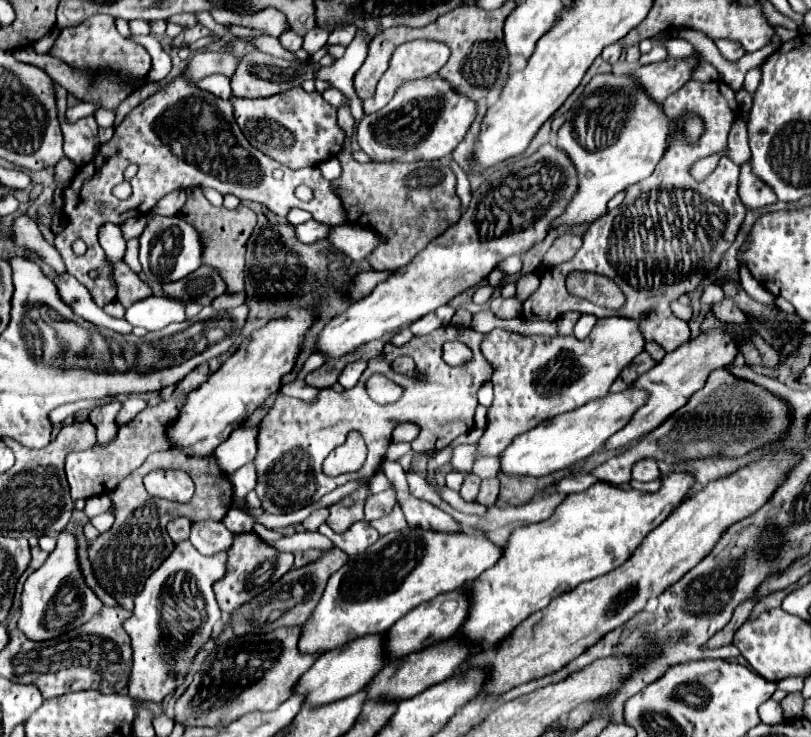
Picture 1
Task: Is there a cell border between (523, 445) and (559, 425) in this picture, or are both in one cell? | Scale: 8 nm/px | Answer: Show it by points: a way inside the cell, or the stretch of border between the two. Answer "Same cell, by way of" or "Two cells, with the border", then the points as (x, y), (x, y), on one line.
Same cell, by way of (524, 446)

